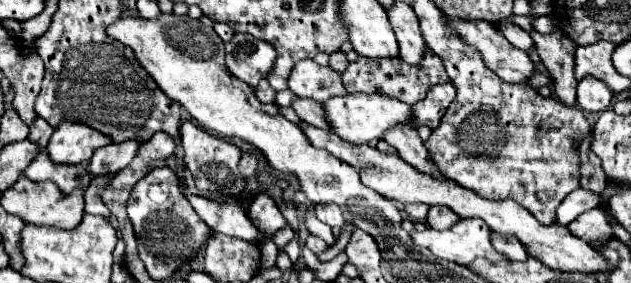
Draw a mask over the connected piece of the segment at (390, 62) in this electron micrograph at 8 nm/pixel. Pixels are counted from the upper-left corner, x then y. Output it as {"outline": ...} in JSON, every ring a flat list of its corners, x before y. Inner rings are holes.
{"outline":[[424,47,424,55,422,55,422,61,418,65,404,63,398,57,392,57,392,59,358,57,356,61,348,63,348,67,342,73,342,83,344,83,348,93,380,93,380,95,388,95,388,97,394,97,394,99,410,103,410,105,424,99,424,95,430,87,440,85,440,83,448,83,448,81,450,79,444,71,442,59,430,47]]}

